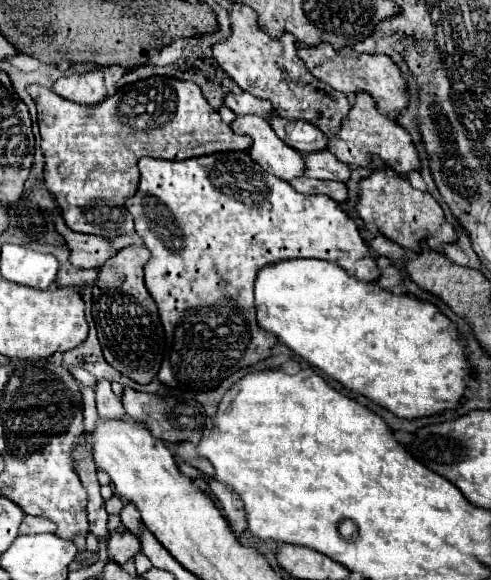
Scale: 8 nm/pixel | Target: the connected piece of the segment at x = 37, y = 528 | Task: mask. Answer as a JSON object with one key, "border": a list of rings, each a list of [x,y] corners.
{"border":[[[24,516],[20,524],[20,534],[36,534],[36,532],[54,532],[54,522],[46,518],[34,518],[34,516]]]}

